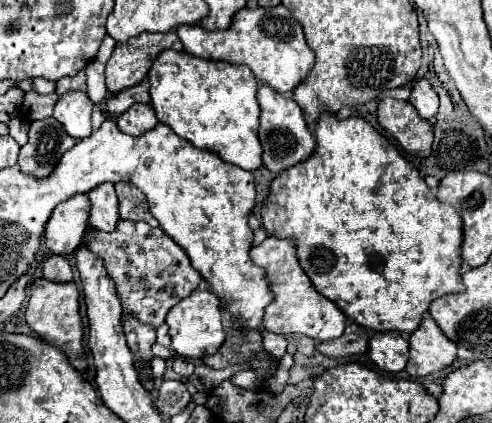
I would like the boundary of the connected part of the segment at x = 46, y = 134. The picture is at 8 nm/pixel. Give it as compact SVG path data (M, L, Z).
M54 117L34 121L28 131L28 143L20 149L18 167L22 173L48 177L58 159L76 143L78 141L74 137L68 137L68 133L64 133L64 127Z

